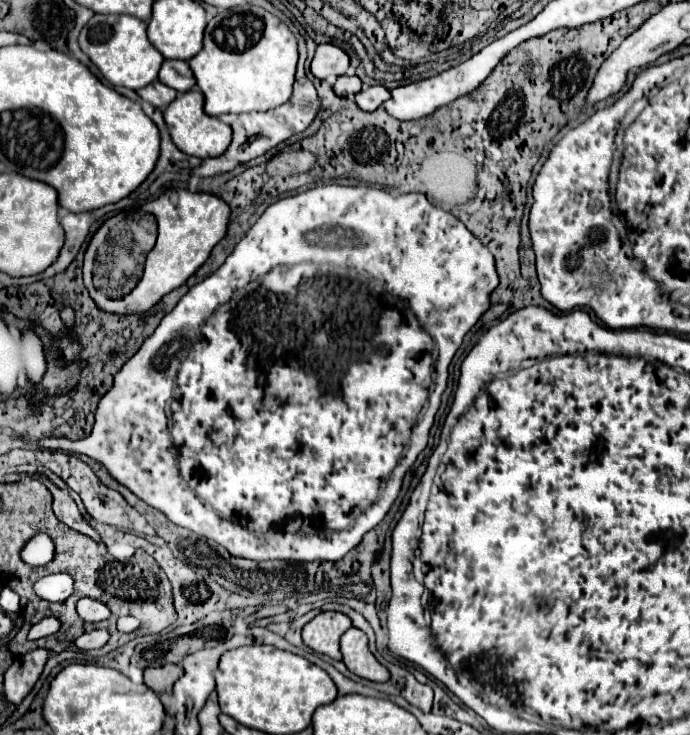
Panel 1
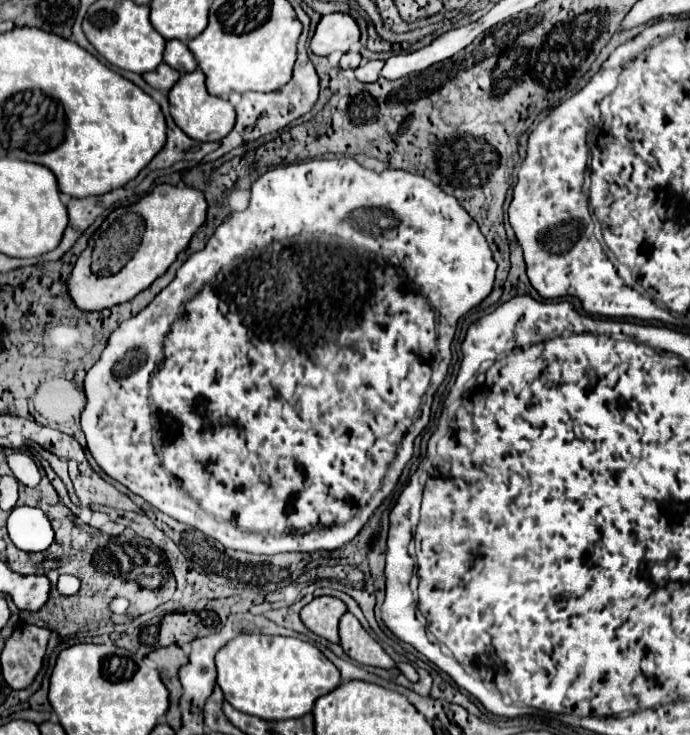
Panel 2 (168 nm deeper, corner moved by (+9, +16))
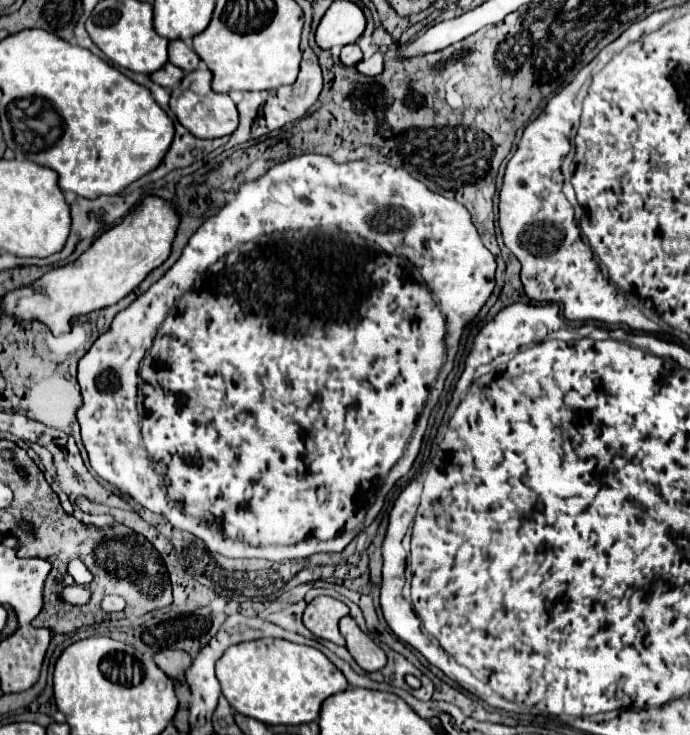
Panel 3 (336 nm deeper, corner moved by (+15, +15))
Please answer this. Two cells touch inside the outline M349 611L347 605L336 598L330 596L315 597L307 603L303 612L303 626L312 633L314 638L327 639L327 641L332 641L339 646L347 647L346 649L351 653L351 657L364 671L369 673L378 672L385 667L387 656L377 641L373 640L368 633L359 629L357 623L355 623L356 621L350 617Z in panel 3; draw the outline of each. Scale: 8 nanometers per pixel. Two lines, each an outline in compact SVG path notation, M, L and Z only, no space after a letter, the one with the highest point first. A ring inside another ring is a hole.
M330 596L315 597L307 603L303 612L302 622L314 638L327 639L337 645L346 645L338 629L342 617L349 615L349 609L344 602Z
M350 615L339 621L338 629L346 641L344 646L361 669L369 673L378 672L385 667L387 656L377 641L359 629L355 622Z

